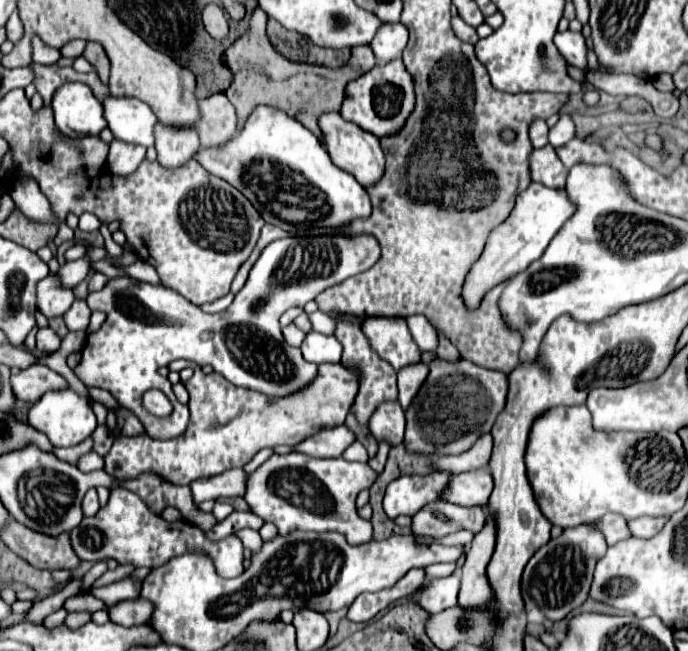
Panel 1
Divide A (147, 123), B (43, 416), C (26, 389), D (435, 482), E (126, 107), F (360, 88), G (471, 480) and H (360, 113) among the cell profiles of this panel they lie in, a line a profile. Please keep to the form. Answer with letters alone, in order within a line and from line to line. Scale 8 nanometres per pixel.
A E
B
C
D
F H
G

